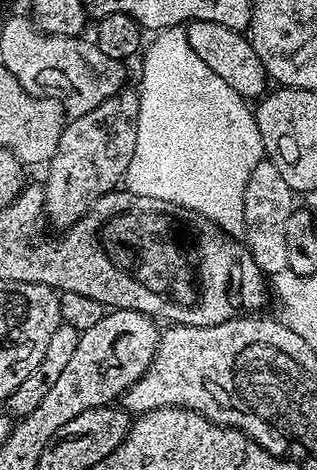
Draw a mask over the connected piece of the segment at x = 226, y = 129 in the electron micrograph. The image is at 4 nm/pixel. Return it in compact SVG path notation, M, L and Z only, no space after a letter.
M184 27L166 28L158 31L153 42L146 45L141 59L141 82L137 86L137 93L140 98L140 110L136 120L135 149L131 156L131 163L128 170L125 171L123 181L126 191L139 194L141 197L159 198L160 201L171 202L178 208L196 214L198 217L205 217L212 225L218 227L221 231L231 238L239 238L244 235L245 219L243 218L243 194L246 190L247 179L250 177L251 170L255 168L259 161L263 159L257 153L257 143L261 140L257 118L252 107L246 105L246 99L239 95L237 91L232 90L219 74L208 69L199 54L195 52L187 42Z

